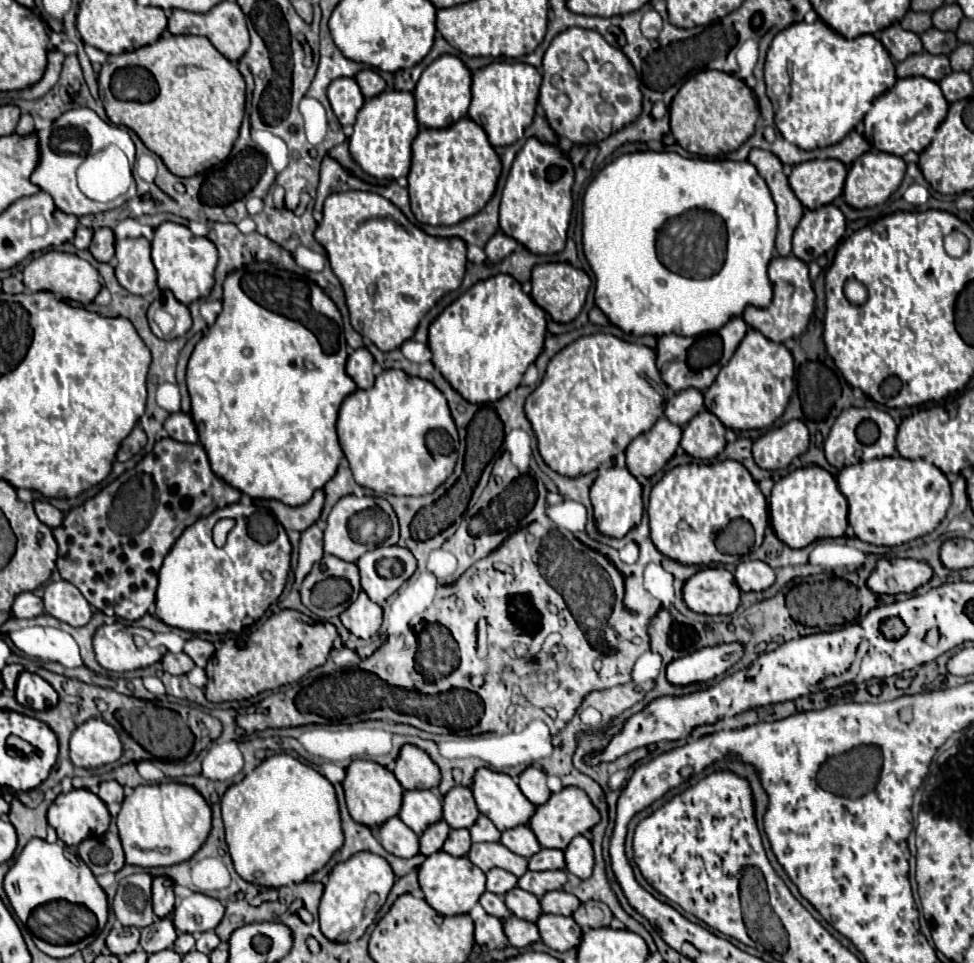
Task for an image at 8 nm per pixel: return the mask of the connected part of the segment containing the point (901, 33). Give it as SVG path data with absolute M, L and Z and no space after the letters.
M894 24L886 30L882 30L880 42L888 50L888 54L892 56L894 62L906 60L910 54L918 54L918 52L924 50L920 36L914 34L914 32L906 32L900 24Z

